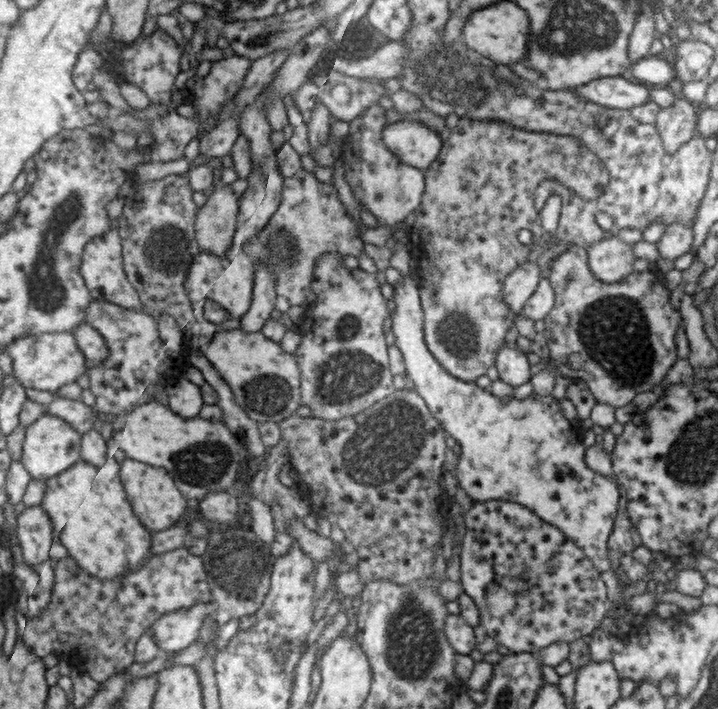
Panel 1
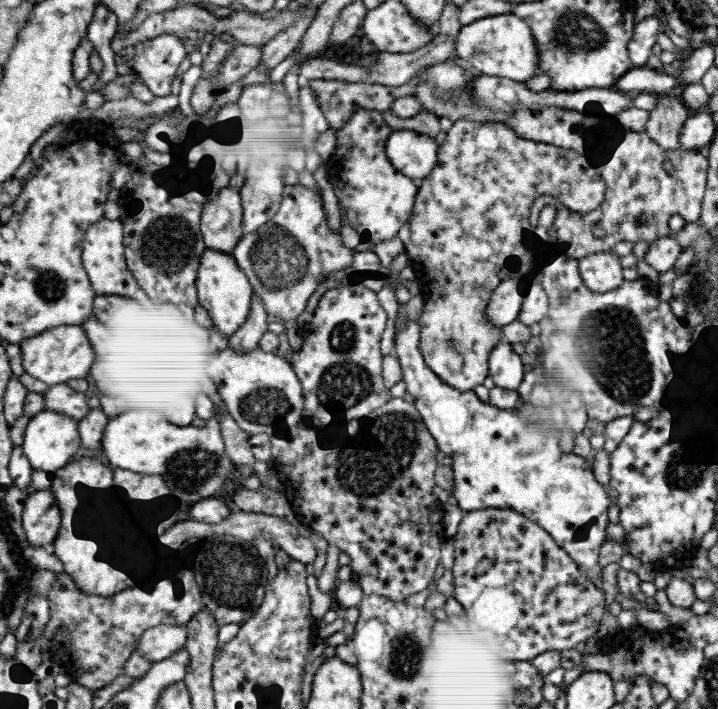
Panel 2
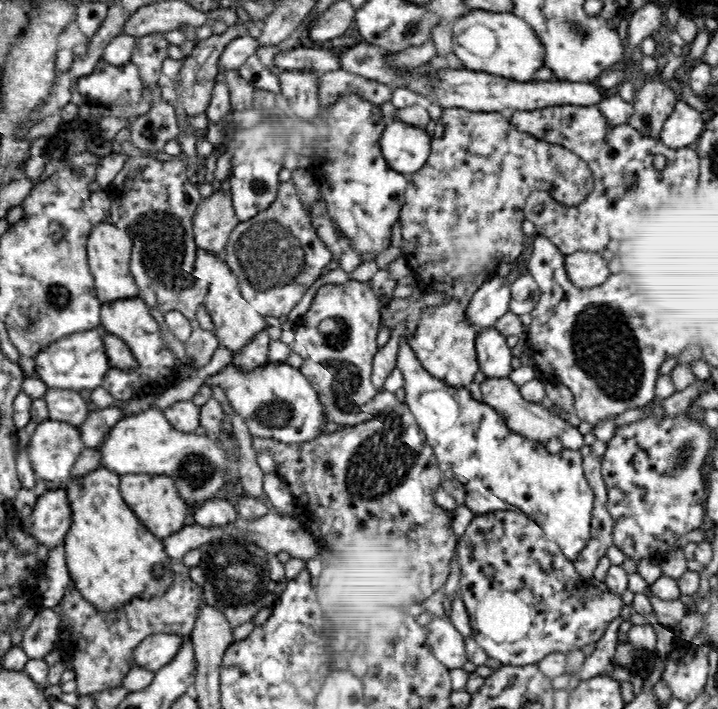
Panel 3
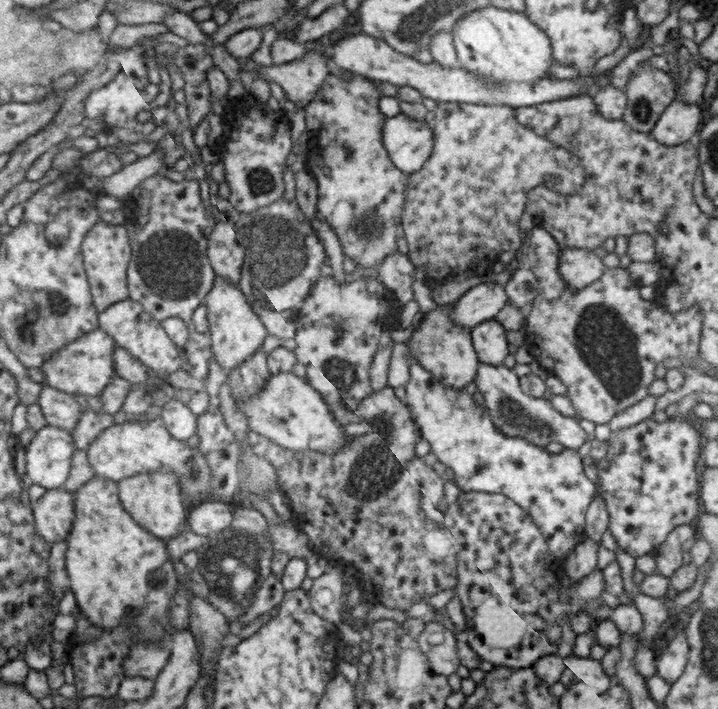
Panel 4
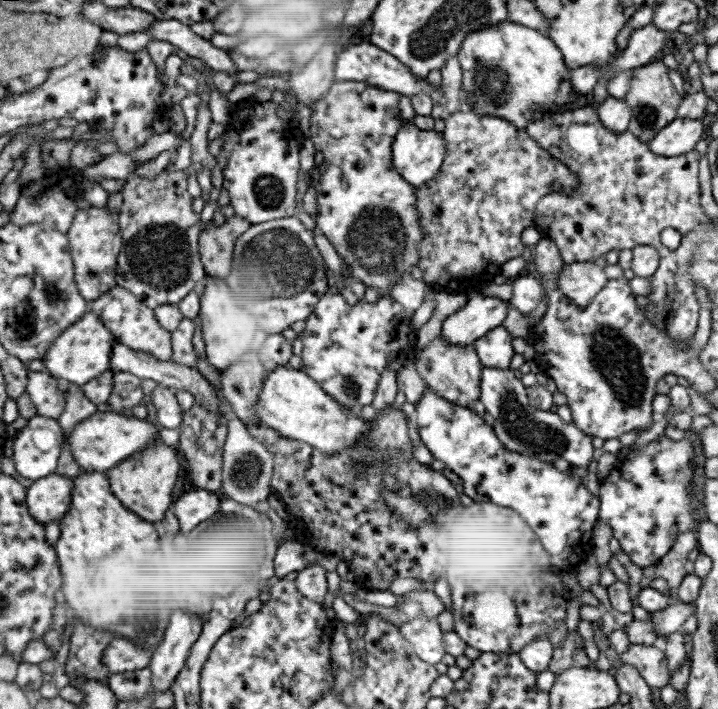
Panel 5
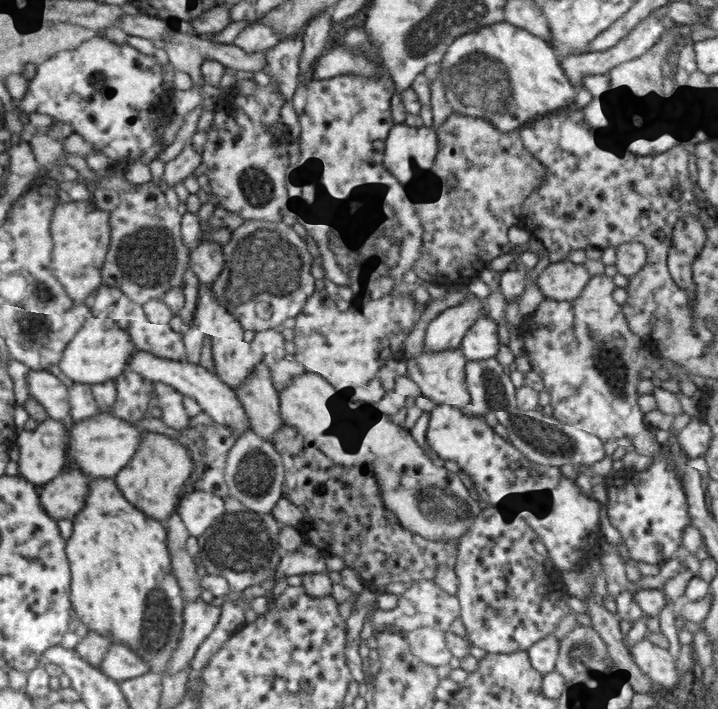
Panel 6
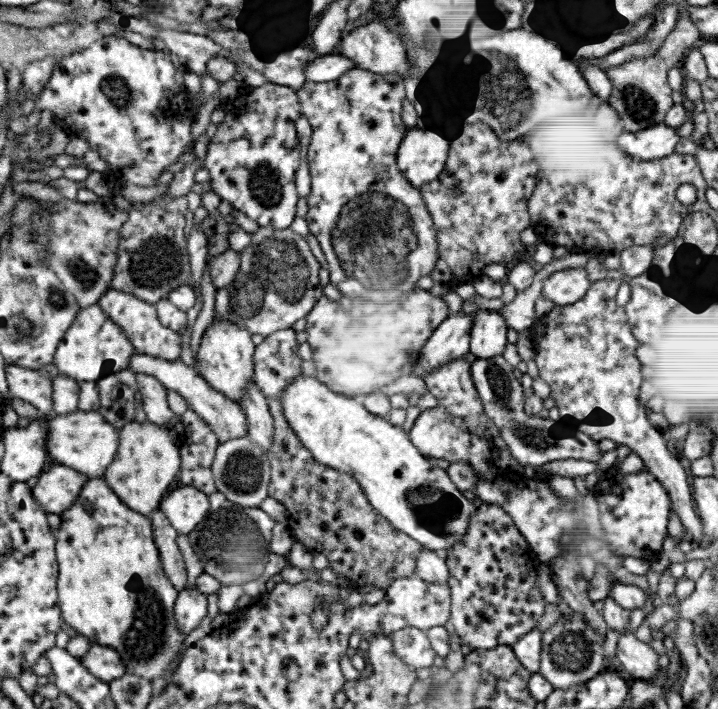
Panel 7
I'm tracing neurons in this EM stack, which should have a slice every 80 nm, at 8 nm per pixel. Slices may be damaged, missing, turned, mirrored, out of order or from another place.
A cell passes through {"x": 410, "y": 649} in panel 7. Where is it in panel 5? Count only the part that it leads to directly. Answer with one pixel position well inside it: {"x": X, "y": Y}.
{"x": 424, "y": 634}

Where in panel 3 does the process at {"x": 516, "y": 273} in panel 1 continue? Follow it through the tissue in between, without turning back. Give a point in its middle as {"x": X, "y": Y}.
{"x": 490, "y": 301}

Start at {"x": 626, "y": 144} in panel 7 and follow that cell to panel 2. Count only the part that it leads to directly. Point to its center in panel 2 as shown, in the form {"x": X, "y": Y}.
{"x": 696, "y": 133}

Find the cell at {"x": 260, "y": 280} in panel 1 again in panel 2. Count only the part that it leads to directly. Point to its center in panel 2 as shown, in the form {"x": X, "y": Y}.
{"x": 246, "y": 338}

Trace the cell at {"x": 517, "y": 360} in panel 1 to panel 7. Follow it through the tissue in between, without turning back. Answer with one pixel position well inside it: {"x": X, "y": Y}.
{"x": 487, "y": 335}

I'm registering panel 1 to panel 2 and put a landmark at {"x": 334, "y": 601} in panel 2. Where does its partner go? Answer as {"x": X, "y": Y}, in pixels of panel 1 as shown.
{"x": 339, "y": 592}

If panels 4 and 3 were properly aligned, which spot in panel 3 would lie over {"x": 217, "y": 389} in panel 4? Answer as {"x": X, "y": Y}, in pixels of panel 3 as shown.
{"x": 218, "y": 384}

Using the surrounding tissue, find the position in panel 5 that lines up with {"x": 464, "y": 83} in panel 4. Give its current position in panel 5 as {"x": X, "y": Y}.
{"x": 472, "y": 94}

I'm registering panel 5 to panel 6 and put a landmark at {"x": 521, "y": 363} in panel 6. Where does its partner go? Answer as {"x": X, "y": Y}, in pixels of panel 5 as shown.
{"x": 532, "y": 365}

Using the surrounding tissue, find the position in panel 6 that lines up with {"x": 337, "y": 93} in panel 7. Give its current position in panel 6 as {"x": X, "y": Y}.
{"x": 326, "y": 91}

